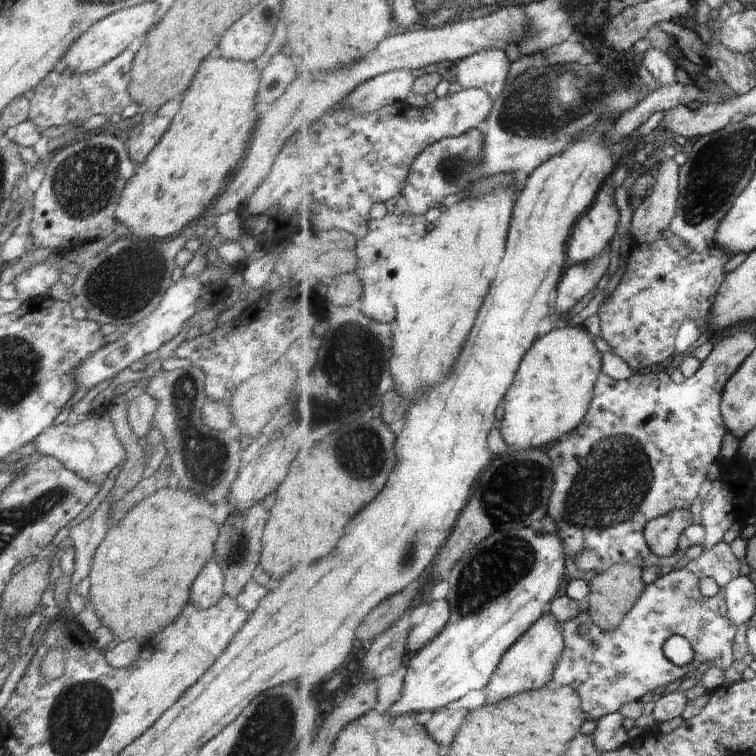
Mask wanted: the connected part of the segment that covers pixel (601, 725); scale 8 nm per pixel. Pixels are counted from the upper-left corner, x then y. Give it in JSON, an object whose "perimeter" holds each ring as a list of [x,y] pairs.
{"perimeter":[[[622,712],[609,713],[604,719],[596,722],[597,727],[593,735],[600,752],[620,750],[631,741],[624,722],[626,722],[626,716]]]}

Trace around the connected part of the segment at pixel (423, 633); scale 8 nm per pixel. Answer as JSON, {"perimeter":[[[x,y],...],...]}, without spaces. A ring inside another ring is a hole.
{"perimeter":[[[439,599],[429,602],[429,610],[425,619],[413,628],[409,638],[409,648],[411,655],[415,655],[422,651],[432,640],[446,630],[452,618],[453,608],[450,606],[450,601]]]}

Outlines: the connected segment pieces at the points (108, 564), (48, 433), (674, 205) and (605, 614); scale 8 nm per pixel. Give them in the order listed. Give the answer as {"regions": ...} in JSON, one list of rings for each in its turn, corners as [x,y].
{"regions":[[[[174,482],[171,486],[166,486],[166,488],[160,488],[156,490],[156,492],[150,493],[144,500],[141,500],[128,510],[126,516],[122,516],[116,524],[112,524],[112,526],[107,528],[106,536],[104,540],[100,542],[100,546],[98,546],[96,552],[94,552],[92,559],[89,574],[89,598],[90,602],[92,602],[92,608],[94,608],[94,612],[96,612],[96,616],[100,618],[101,624],[108,626],[110,632],[114,634],[113,644],[134,638],[146,638],[147,635],[154,634],[154,632],[159,632],[162,628],[170,626],[170,624],[180,616],[182,608],[189,602],[192,583],[196,580],[196,576],[200,574],[202,567],[210,561],[212,552],[214,552],[215,549],[215,542],[219,535],[219,525],[212,519],[213,512],[214,507],[209,505],[206,500],[202,500],[202,496],[196,496],[194,492],[184,490],[184,488],[180,488],[180,486]]],[[[93,413],[85,421],[71,419],[57,425],[52,424],[42,434],[38,434],[32,443],[42,456],[56,458],[66,470],[79,474],[84,480],[90,480],[94,484],[104,484],[108,474],[114,468],[122,466],[127,458],[108,413]]],[[[667,158],[662,162],[659,162],[659,173],[657,175],[656,186],[654,192],[645,198],[645,200],[634,206],[634,216],[632,225],[629,230],[632,238],[634,239],[636,246],[641,243],[654,244],[658,238],[666,238],[667,233],[670,231],[670,224],[676,220],[678,216],[678,207],[681,195],[681,167],[676,160]]],[[[628,563],[613,564],[607,571],[600,572],[594,580],[588,583],[590,592],[585,601],[592,620],[606,629],[614,632],[622,626],[626,615],[637,606],[638,601],[645,595],[647,584],[642,578],[641,566]]]]}

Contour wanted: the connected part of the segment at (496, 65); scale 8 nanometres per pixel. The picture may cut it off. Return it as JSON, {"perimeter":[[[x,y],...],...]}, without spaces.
{"perimeter":[[[482,50],[457,65],[457,80],[464,89],[479,88],[497,98],[508,86],[510,64],[504,50]]]}

